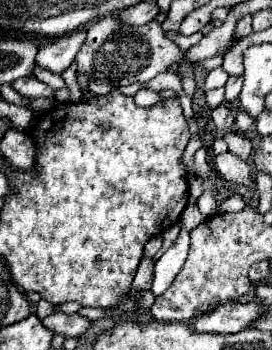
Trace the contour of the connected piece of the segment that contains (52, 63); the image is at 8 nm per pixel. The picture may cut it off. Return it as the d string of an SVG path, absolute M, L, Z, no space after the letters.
M75 31L65 37L57 37L53 41L47 41L39 53L37 53L37 65L41 69L47 69L51 73L61 75L75 59L79 47L85 41L85 31Z

